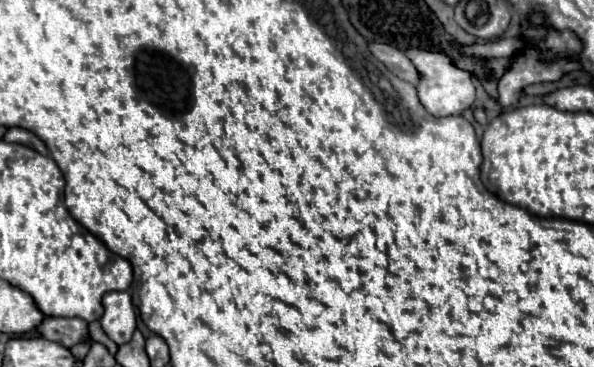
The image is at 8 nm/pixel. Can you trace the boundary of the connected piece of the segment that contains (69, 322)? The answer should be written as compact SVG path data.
M48 315L42 319L42 323L34 329L38 335L64 343L66 347L72 347L82 341L82 337L88 333L88 323L82 319L68 319L68 317L54 317Z

